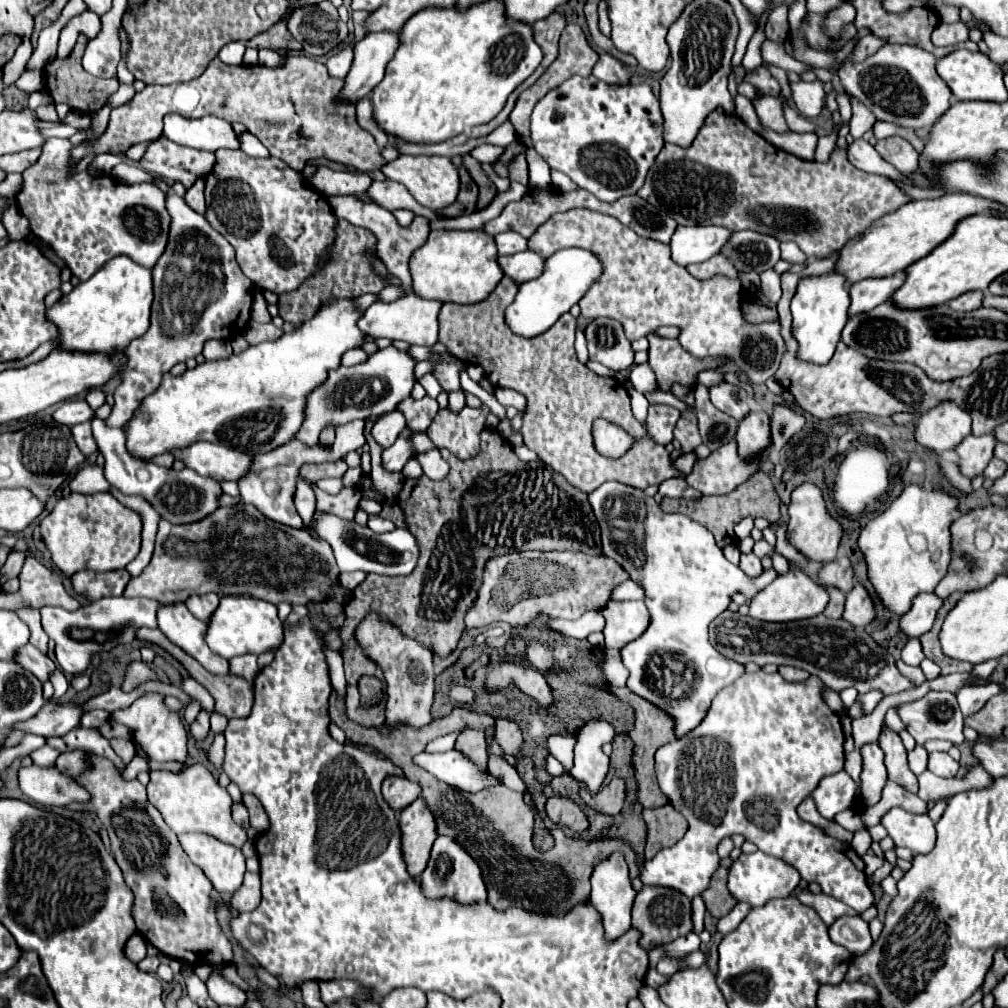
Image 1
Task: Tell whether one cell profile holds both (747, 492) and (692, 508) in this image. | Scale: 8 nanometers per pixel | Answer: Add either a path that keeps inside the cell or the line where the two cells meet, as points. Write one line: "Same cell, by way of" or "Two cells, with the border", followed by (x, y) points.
Same cell, by way of (722, 511)

